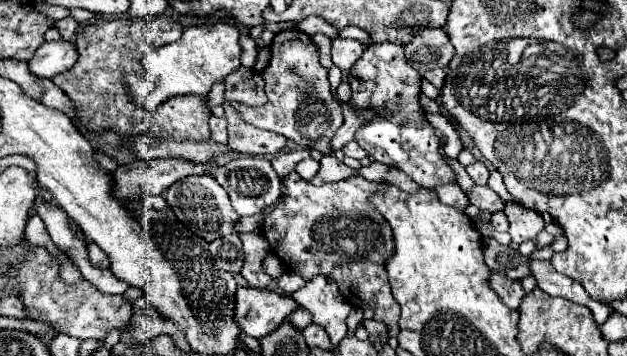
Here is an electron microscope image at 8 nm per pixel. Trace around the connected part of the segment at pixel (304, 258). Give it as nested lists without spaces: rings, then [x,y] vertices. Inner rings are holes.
[[[296,171],[288,173],[284,177],[284,187],[286,187],[286,197],[282,203],[270,209],[270,213],[262,219],[260,229],[266,241],[272,247],[272,253],[282,259],[288,271],[294,271],[302,275],[304,279],[310,279],[314,275],[328,275],[338,283],[338,289],[342,291],[344,299],[356,307],[356,309],[370,309],[374,315],[372,319],[382,321],[388,327],[390,337],[398,337],[400,327],[398,327],[398,315],[400,307],[396,299],[392,297],[388,277],[386,277],[386,261],[394,253],[394,239],[392,239],[392,227],[378,215],[376,207],[370,203],[370,197],[384,187],[386,181],[366,181],[362,175],[350,175],[342,181],[336,183],[324,183],[324,185],[312,185],[304,181]]]

